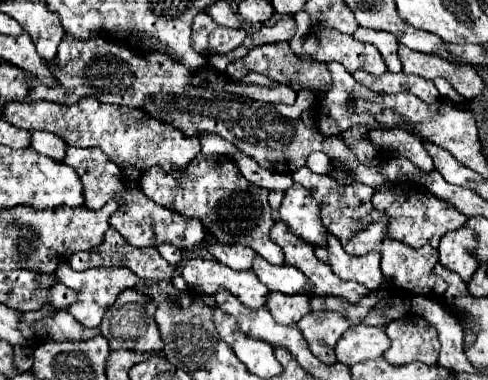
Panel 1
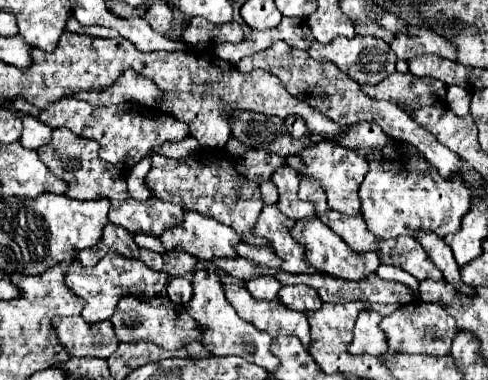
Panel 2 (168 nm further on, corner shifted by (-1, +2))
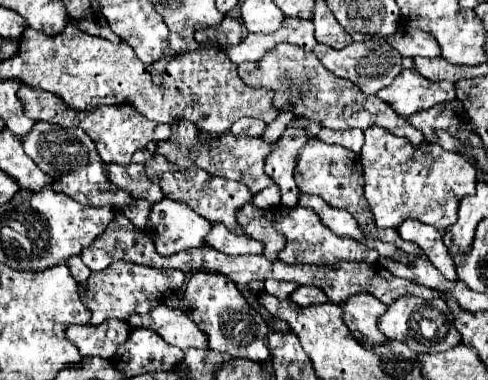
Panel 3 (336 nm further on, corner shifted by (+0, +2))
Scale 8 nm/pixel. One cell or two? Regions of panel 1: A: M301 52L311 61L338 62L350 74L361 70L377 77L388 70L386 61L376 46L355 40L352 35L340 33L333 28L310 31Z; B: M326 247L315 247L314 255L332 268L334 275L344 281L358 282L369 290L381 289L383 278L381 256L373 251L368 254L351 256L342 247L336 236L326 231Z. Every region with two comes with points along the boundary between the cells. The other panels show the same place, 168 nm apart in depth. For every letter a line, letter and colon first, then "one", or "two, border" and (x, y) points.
A: one
B: one

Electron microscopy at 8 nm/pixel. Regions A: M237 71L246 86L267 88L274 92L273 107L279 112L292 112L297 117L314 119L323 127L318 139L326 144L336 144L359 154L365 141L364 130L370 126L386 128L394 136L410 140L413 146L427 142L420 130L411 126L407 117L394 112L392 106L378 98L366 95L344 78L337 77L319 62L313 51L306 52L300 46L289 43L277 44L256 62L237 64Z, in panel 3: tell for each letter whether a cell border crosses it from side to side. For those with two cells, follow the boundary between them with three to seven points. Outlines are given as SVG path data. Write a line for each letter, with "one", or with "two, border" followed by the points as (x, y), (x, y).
A: two, border (323, 127), (331, 129), (357, 127), (363, 131)

